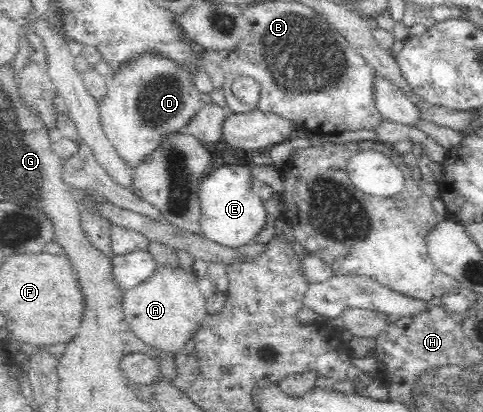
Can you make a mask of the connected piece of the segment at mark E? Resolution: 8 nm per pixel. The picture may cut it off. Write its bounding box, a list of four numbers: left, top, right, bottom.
[199,165,268,249]

